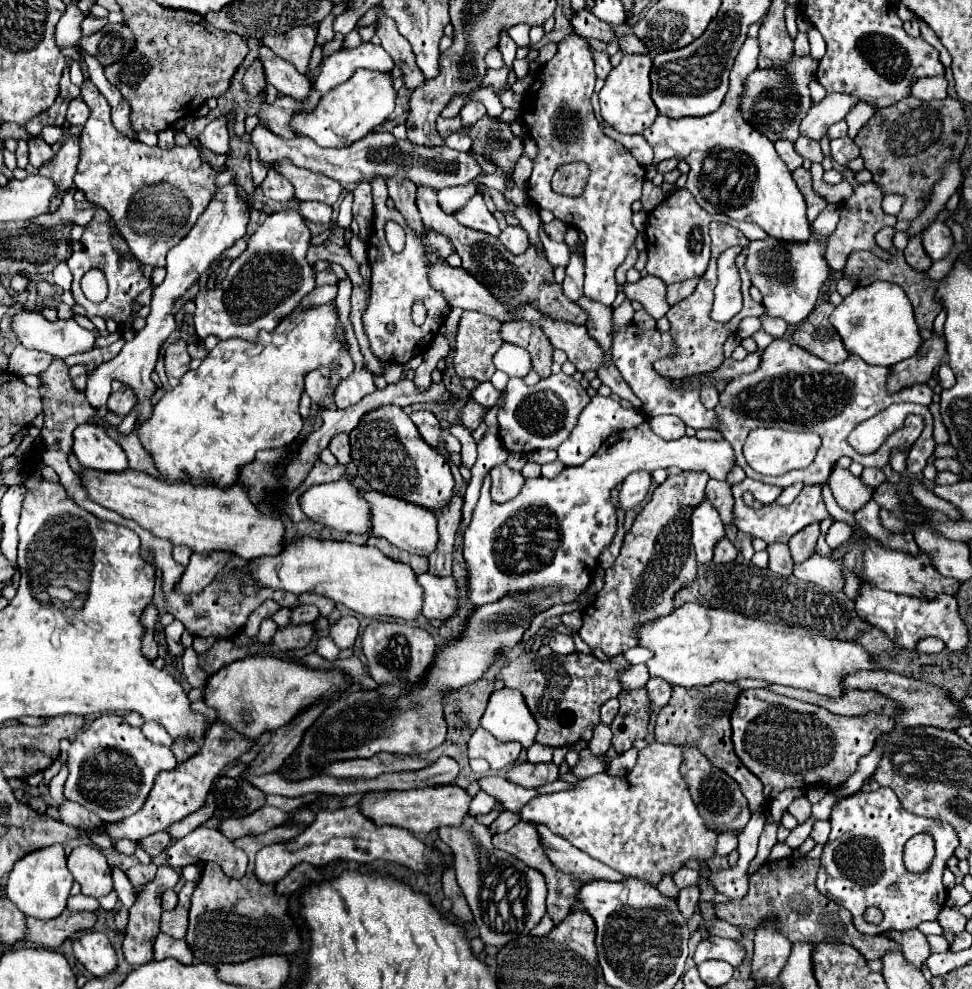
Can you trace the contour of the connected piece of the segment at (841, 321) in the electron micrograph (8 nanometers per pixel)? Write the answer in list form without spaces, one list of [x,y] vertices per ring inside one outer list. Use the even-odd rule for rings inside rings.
[[[873,282],[869,286],[855,288],[833,310],[831,324],[839,332],[845,348],[851,354],[861,356],[867,364],[875,366],[893,366],[905,358],[911,358],[919,352],[919,346],[923,344],[923,338],[919,336],[919,326],[913,318],[911,302],[907,302],[907,296],[897,284]]]

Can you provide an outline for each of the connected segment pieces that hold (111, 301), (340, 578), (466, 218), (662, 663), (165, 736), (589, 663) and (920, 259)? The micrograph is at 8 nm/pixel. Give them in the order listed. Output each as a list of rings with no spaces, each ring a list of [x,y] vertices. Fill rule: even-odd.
[[[93,220],[91,224],[87,224],[87,228],[85,228],[85,232],[83,232],[83,242],[85,242],[85,250],[73,252],[71,258],[67,260],[67,264],[69,264],[69,268],[71,268],[71,274],[73,274],[73,288],[71,288],[71,292],[73,292],[75,300],[77,300],[77,304],[85,308],[85,312],[87,312],[89,318],[93,318],[93,316],[109,316],[109,318],[113,318],[115,322],[125,322],[125,320],[129,318],[129,314],[131,314],[131,304],[133,304],[133,300],[135,300],[145,288],[151,286],[149,278],[145,278],[145,276],[141,274],[141,264],[139,264],[133,256],[131,256],[131,258],[121,258],[121,256],[111,248],[109,228],[107,228],[105,224],[99,224],[99,222],[95,222],[95,220]],[[91,268],[99,268],[99,270],[105,274],[107,284],[109,284],[109,296],[107,296],[105,302],[99,302],[99,304],[89,302],[89,300],[85,298],[83,290],[81,290],[81,278],[83,278],[83,274],[85,274],[87,270],[91,270]]]
[[[299,538],[287,544],[279,556],[251,560],[249,568],[251,576],[265,588],[287,590],[293,594],[317,592],[369,618],[391,616],[415,620],[423,608],[423,588],[417,584],[417,576],[411,566],[391,562],[373,546]]]
[[[475,194],[471,198],[471,202],[461,210],[457,212],[455,216],[463,226],[471,228],[471,230],[479,230],[479,232],[485,232],[485,234],[491,234],[491,236],[499,236],[499,226],[497,226],[497,220],[493,218],[493,214],[485,208],[485,202],[481,198],[481,194]]]
[[[685,604],[677,608],[677,612],[671,616],[639,626],[637,636],[639,636],[639,646],[645,646],[655,652],[655,656],[647,662],[649,674],[659,676],[673,686],[685,686],[685,688],[707,686],[717,680],[735,682],[741,678],[763,678],[771,684],[805,688],[825,696],[841,696],[845,676],[855,674],[859,670],[877,670],[873,656],[853,640],[829,640],[821,634],[809,632],[799,626],[769,624],[721,608],[703,608],[699,604]]]
[[[146,722],[141,726],[141,730],[146,738],[149,738],[151,742],[155,742],[155,744],[159,744],[159,746],[171,746],[173,744],[171,736],[157,722]]]
[[[543,644],[537,652],[523,652],[515,660],[509,660],[497,674],[497,680],[523,694],[529,712],[539,724],[539,744],[549,748],[569,748],[577,740],[591,740],[593,728],[599,724],[599,708],[609,698],[619,696],[623,690],[619,676],[627,668],[629,662],[625,656],[613,656],[607,662],[601,662],[593,654],[555,654],[547,644]]]
[[[921,234],[909,238],[909,244],[907,244],[907,248],[903,250],[903,254],[905,254],[907,264],[909,264],[915,272],[925,272],[925,270],[929,270],[931,260],[927,260],[927,254],[923,252],[923,246],[921,246]]]

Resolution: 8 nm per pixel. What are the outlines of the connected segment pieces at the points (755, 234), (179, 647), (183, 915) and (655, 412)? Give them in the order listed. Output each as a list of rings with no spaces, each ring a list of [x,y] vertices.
[[[729,220],[729,224],[733,224],[735,228],[739,228],[739,230],[745,234],[745,238],[747,238],[747,240],[765,240],[765,238],[767,238],[767,234],[765,234],[759,226],[755,226],[755,224],[747,224],[747,222],[733,222],[733,220]]]
[[[173,620],[173,622],[165,628],[165,640],[167,640],[167,644],[169,644],[171,654],[175,654],[177,658],[181,658],[183,652],[185,652],[183,644],[181,644],[181,634],[183,634],[183,630],[185,630],[183,624],[179,624],[177,620]]]
[[[187,884],[187,906],[179,904],[171,912],[163,912],[161,916],[161,932],[173,938],[185,938],[187,934],[187,916],[189,916],[189,896],[193,892],[193,884]]]
[[[629,324],[623,328],[623,332],[615,332],[613,340],[613,360],[615,366],[619,368],[623,380],[629,384],[633,394],[641,400],[641,410],[647,412],[649,416],[659,416],[659,414],[673,414],[685,422],[685,426],[691,426],[695,430],[699,428],[711,428],[715,426],[715,412],[707,410],[701,400],[699,400],[699,390],[707,380],[693,380],[683,386],[671,384],[671,380],[659,376],[653,370],[653,362],[657,358],[667,356],[671,350],[671,336],[669,332],[659,332],[659,330],[639,330],[635,324]]]

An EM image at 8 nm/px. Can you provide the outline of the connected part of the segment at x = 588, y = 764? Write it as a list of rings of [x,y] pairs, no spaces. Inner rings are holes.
[[[585,748],[585,750],[579,752],[579,764],[575,764],[575,766],[571,768],[571,774],[573,774],[575,778],[583,780],[583,778],[589,778],[589,776],[599,774],[599,772],[603,772],[603,770],[607,770],[607,764],[605,764],[603,760],[599,760],[597,756],[591,756],[589,748]]]

